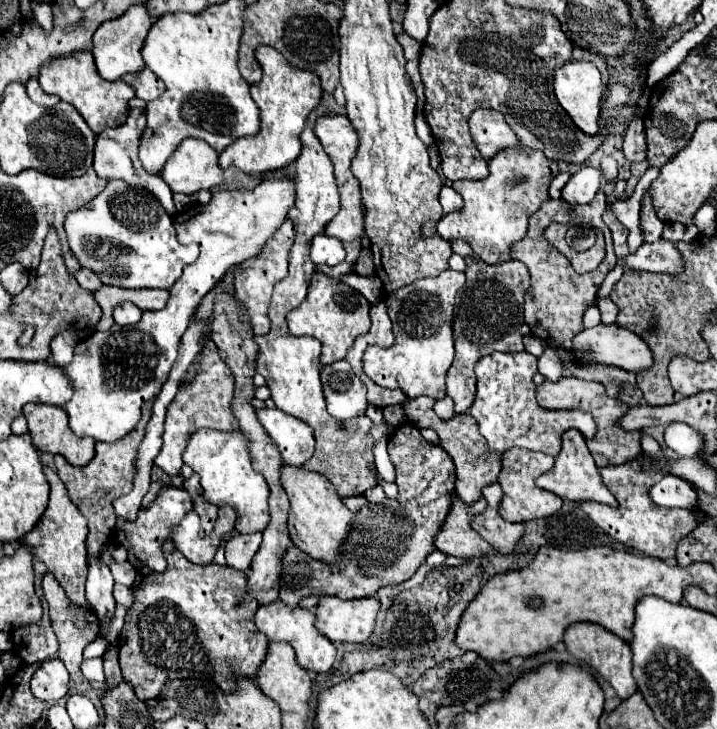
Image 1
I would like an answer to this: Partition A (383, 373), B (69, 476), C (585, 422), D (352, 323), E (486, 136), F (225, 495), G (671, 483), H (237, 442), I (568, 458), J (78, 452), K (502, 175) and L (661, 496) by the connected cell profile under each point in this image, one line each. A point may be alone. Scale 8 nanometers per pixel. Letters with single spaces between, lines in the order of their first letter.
A
B
C
D
E
F H
G L
I
J
K

